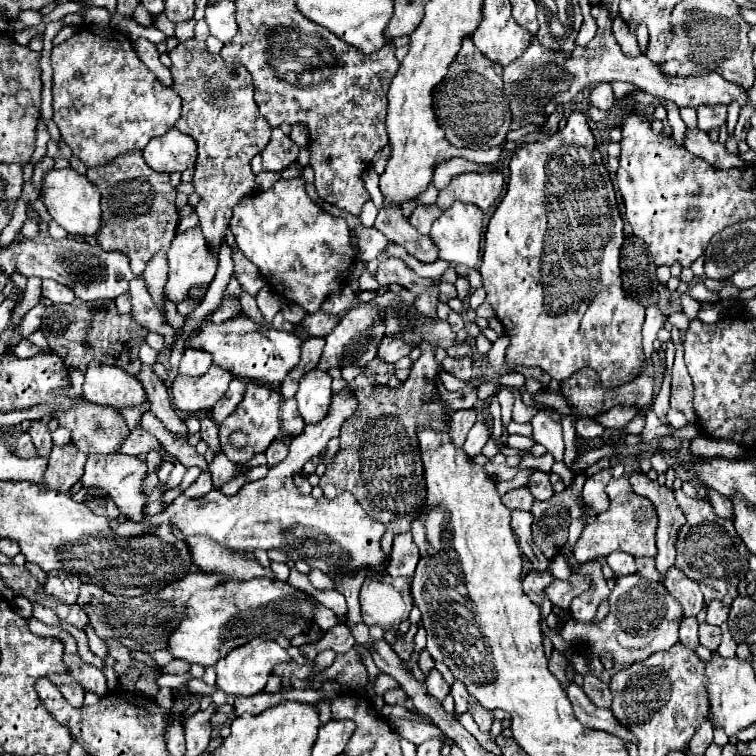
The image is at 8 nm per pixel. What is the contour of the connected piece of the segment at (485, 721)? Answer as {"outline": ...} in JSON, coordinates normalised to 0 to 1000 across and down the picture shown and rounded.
{"outline":[[[623,922],[623,930],[620,930],[620,943],[626,946],[628,956],[634,959],[634,964],[636,964],[639,970],[644,970],[644,967],[649,964],[649,956],[652,956],[649,943],[647,943],[644,938],[639,938],[639,935],[626,925],[626,922]]]}

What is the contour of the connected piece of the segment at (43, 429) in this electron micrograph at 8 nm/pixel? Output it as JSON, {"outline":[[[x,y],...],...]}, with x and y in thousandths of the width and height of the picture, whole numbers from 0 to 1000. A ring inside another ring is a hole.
{"outline":[[[44,557],[41,567],[38,567],[38,575],[44,578],[44,586],[49,591],[49,602],[57,604],[57,607],[65,607],[65,597],[70,591],[70,586],[67,586],[67,573],[65,573],[62,562]]]}

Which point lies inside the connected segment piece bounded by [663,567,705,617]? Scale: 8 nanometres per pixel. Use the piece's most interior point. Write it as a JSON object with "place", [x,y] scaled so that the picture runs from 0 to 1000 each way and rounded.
{"place":[907,782]}

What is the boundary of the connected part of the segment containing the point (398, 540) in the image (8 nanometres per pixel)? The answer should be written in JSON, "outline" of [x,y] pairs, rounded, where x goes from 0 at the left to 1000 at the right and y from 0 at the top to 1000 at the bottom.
{"outline":[[[530,705],[520,713],[520,729],[515,734],[512,758],[520,763],[544,763],[554,742],[554,729],[544,713],[544,705]]]}

